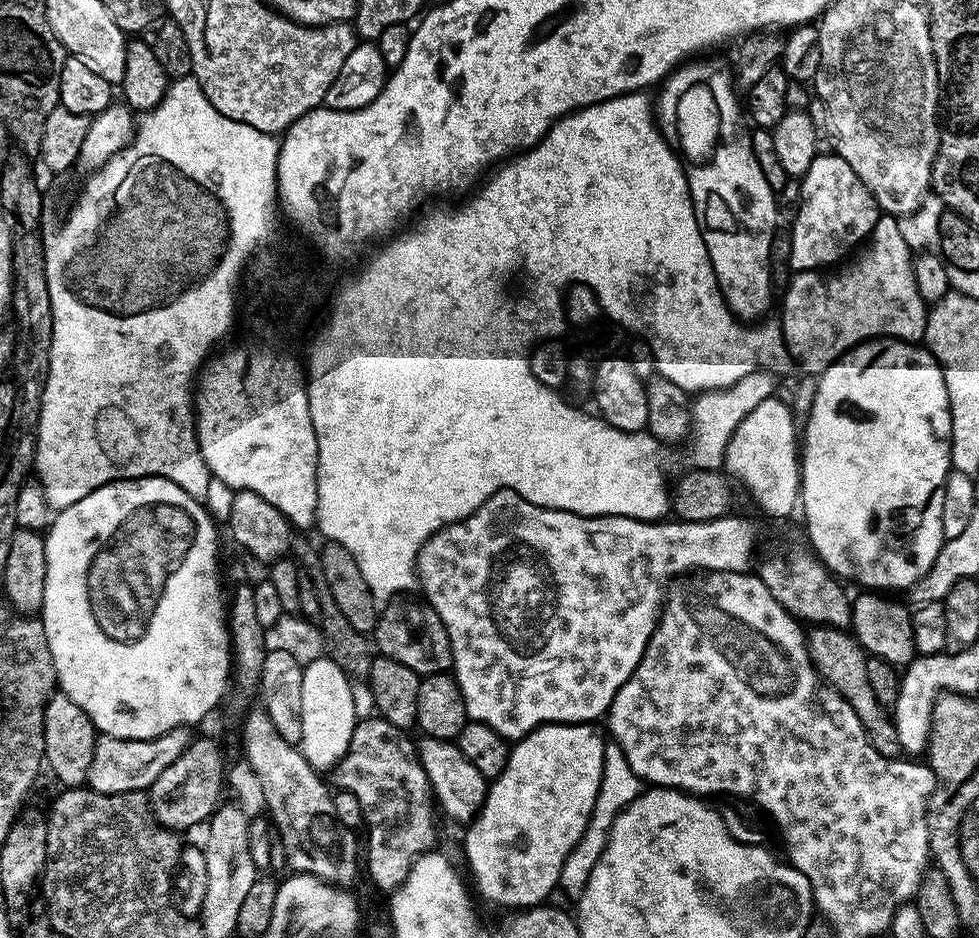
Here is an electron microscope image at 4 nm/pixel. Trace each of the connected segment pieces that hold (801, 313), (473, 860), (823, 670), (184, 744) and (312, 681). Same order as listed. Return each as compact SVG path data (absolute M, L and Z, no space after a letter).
M881 215L876 221L864 253L849 268L836 272L831 276L828 270L813 270L795 273L789 279L784 296L784 342L788 346L788 354L797 365L804 367L808 374L819 374L839 360L851 348L857 348L865 340L891 338L920 342L924 339L924 327L927 324L928 312L926 302L918 294L916 273L914 271L914 252L909 248L899 230L900 220L895 216Z
M596 722L586 724L543 724L536 728L530 734L523 736L521 740L515 741L511 745L508 753L508 761L502 770L502 774L491 781L488 786L488 793L484 799L484 805L481 806L480 812L476 819L467 825L464 836L464 856L468 859L468 868L472 871L472 880L476 883L476 888L480 891L480 896L484 900L493 900L496 904L505 904L511 910L523 910L533 906L540 906L551 897L552 893L557 891L562 874L562 866L566 858L578 846L582 834L592 817L594 802L598 798L598 790L602 782L602 770L604 769L604 745L606 743L605 733L600 733L601 725Z
M823 626L813 627L811 631L807 633L808 652L812 656L812 664L820 673L821 680L839 696L846 698L846 702L850 702L854 714L858 714L858 722L862 722L868 740L874 746L874 750L878 750L878 754L899 757L902 749L898 742L895 719L890 715L889 709L881 706L878 698L874 698L874 689L870 687L870 677L866 675L868 653L856 641L851 631Z
M175 728L153 740L123 740L103 734L97 735L94 756L86 781L87 787L102 794L122 794L123 792L144 792L152 783L181 756L192 743L194 736L188 728Z
M319 658L304 665L302 738L298 747L312 768L331 770L348 753L358 723L354 712L352 686L353 681L329 658Z

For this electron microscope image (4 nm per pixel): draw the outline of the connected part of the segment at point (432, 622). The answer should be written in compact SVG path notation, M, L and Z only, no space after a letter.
M397 598L385 603L377 615L376 626L370 633L375 651L386 658L394 658L394 662L402 662L402 666L410 666L410 670L423 673L424 676L448 672L452 666L452 651L450 634L446 634L442 618L438 618L434 609L425 607L423 624L420 621L419 606L403 604L404 602L403 599Z

